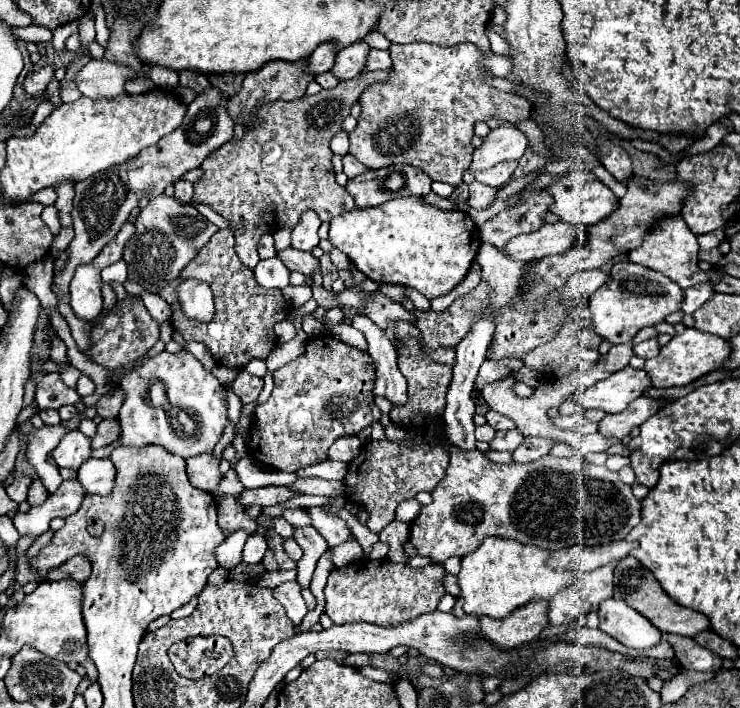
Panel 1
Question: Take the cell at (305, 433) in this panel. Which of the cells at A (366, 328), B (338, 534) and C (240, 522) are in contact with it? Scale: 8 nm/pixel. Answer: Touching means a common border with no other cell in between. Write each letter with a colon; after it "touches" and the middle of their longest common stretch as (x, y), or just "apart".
A: touches (375, 369)
B: apart
C: apart

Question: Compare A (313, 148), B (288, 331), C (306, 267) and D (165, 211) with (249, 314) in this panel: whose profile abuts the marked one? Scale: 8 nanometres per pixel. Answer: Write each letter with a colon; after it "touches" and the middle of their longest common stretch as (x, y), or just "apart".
A: touches (236, 251)
B: touches (273, 329)
C: apart
D: touches (189, 262)

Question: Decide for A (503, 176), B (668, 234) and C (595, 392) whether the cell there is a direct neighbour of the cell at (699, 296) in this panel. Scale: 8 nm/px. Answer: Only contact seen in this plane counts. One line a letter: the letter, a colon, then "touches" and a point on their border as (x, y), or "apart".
A: apart
B: touches (697, 284)
C: apart

